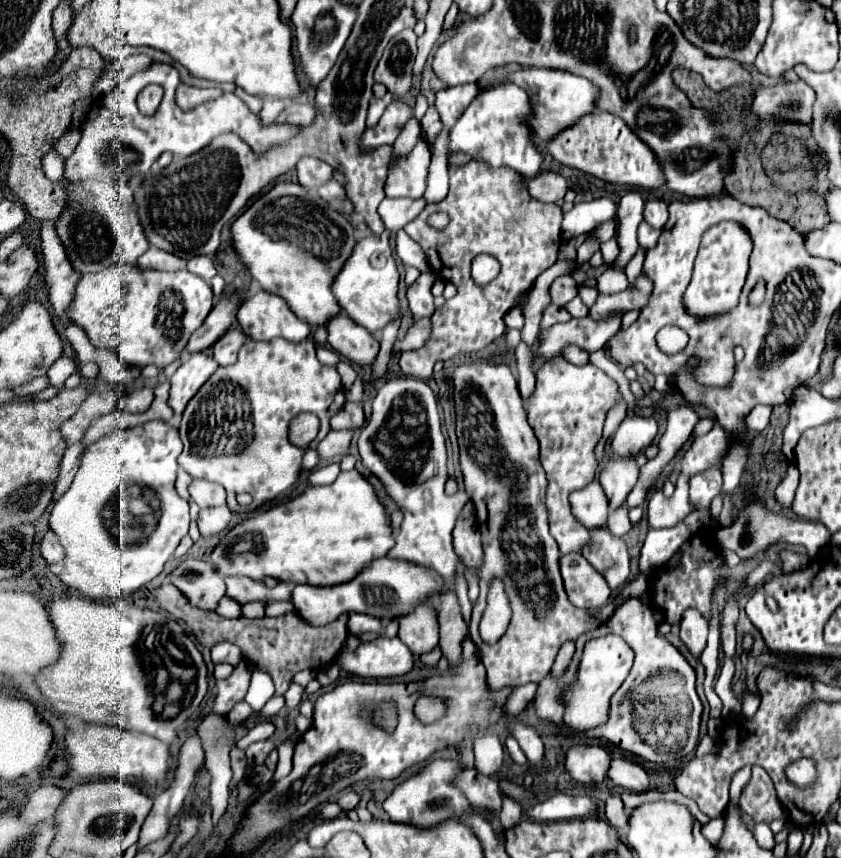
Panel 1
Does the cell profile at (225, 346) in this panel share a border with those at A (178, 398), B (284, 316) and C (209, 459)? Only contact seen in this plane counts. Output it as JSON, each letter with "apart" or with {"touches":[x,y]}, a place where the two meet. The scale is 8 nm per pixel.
{"A":{"touches":[214,357]},"B":{"touches":[242,329]},"C":{"touches":[236,356]}}

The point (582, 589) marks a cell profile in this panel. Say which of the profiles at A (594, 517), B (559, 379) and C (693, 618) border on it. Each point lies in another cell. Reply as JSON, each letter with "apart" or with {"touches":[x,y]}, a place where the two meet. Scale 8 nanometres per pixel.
{"A":"apart","B":{"touches":[571,553]},"C":"apart"}

